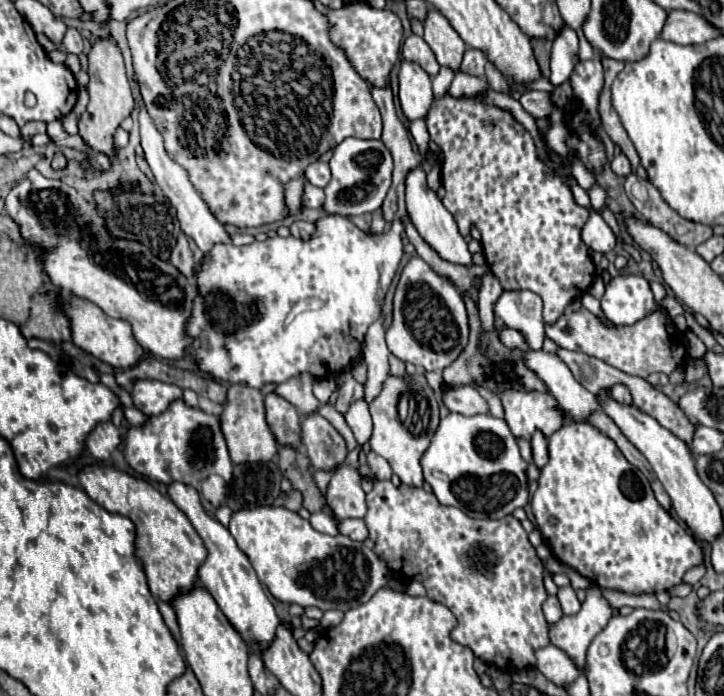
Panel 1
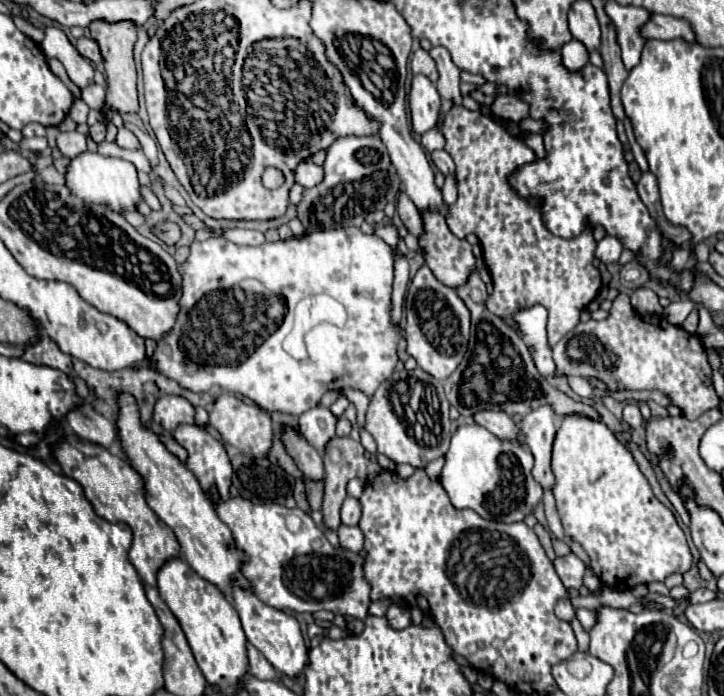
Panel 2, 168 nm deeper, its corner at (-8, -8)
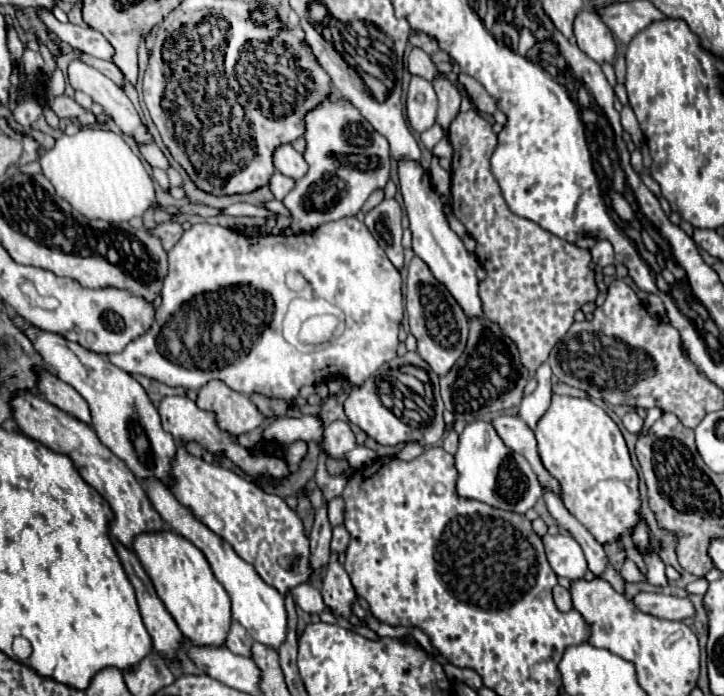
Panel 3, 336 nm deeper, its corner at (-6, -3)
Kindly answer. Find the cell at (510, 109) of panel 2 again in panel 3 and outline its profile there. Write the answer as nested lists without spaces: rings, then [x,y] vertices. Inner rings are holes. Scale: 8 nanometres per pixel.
[[[461,73],[461,75],[459,75],[459,83],[465,87],[467,95],[471,97],[471,101],[475,103],[475,107],[477,107],[481,113],[491,113],[491,115],[493,115],[493,113],[497,111],[497,99],[493,99],[477,79],[473,79],[473,77]]]

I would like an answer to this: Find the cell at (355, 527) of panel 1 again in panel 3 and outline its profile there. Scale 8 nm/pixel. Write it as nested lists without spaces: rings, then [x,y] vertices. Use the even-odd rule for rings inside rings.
[[[337,525],[337,527],[333,529],[331,549],[337,551],[337,553],[343,553],[343,551],[347,549],[347,545],[349,545],[349,539],[351,539],[351,535],[349,535],[349,531],[345,529],[345,525]]]

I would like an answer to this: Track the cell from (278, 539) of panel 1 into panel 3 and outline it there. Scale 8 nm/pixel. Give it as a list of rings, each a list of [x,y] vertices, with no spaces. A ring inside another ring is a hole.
[[[177,449],[173,477],[173,493],[177,501],[187,507],[195,519],[227,541],[245,563],[253,565],[267,585],[275,587],[281,595],[287,595],[297,585],[311,583],[315,569],[309,561],[309,537],[295,509],[291,509],[281,497],[269,495],[229,469],[193,457],[185,449]]]

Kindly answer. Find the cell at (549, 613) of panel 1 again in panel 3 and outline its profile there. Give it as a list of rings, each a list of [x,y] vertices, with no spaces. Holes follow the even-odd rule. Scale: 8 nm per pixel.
[[[557,585],[557,587],[553,589],[553,599],[555,599],[555,605],[557,605],[559,611],[571,611],[571,609],[573,609],[571,593],[569,593],[565,587]]]

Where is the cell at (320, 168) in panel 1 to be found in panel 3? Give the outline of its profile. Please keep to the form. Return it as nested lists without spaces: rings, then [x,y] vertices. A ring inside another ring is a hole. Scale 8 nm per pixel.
[[[291,145],[277,147],[277,153],[273,155],[273,163],[275,163],[277,171],[281,171],[283,175],[287,175],[291,179],[305,177],[307,169],[309,169],[305,157],[301,153],[297,153]]]

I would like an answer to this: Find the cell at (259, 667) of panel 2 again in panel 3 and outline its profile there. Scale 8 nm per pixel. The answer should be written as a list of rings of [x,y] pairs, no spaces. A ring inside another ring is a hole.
[[[233,621],[225,647],[227,647],[229,651],[237,653],[237,655],[253,657],[253,653],[251,653],[251,645],[253,645],[253,641],[251,641],[251,637],[247,635],[245,627],[243,627],[243,625],[237,625],[237,621]]]

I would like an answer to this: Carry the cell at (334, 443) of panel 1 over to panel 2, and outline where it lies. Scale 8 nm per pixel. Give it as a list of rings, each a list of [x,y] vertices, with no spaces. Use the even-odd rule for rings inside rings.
[[[333,438],[327,444],[327,454],[323,456],[325,460],[325,496],[323,496],[323,526],[329,530],[337,530],[341,520],[339,520],[339,508],[347,496],[345,486],[351,478],[361,478],[361,480],[371,480],[375,478],[375,474],[379,474],[383,468],[375,462],[363,456],[363,446],[361,442],[355,442],[351,438]]]

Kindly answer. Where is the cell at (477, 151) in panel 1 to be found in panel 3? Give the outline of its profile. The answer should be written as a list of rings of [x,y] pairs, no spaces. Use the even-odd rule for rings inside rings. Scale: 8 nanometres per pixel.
[[[475,109],[459,113],[449,125],[449,141],[453,147],[453,165],[451,165],[451,209],[455,217],[467,227],[469,235],[477,241],[475,255],[481,267],[487,273],[483,285],[479,285],[479,297],[483,303],[483,315],[499,323],[503,333],[517,343],[523,365],[535,373],[537,365],[547,361],[553,345],[567,333],[573,323],[573,315],[581,309],[583,303],[595,301],[597,285],[595,273],[589,269],[591,253],[569,241],[555,237],[553,233],[541,229],[525,217],[517,217],[505,203],[499,183],[491,173],[491,155],[497,147],[497,135]]]

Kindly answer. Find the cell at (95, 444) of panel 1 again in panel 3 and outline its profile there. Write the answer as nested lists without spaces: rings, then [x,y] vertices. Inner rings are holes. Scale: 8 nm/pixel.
[[[41,373],[39,379],[39,387],[45,395],[45,399],[49,403],[53,403],[55,407],[59,407],[61,411],[65,411],[67,415],[91,425],[91,411],[89,411],[89,403],[65,381],[61,381],[59,377],[51,375],[51,373]]]

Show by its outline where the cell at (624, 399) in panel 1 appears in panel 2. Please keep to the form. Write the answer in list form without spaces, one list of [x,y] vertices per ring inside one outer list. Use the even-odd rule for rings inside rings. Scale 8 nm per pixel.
[[[627,404],[625,406],[625,410],[623,410],[623,422],[625,424],[629,424],[631,428],[641,428],[641,424],[643,424],[643,418],[641,418],[641,412],[639,412],[639,408],[637,406],[633,406],[633,404]]]

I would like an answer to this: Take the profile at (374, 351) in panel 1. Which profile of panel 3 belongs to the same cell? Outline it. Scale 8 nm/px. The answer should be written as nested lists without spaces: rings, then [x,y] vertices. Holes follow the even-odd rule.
[[[385,199],[365,215],[367,229],[387,253],[389,261],[401,271],[403,269],[403,247],[401,247],[401,207],[395,199]]]

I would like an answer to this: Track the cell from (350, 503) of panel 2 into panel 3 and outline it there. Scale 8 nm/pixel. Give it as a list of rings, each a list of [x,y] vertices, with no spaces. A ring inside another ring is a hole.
[[[335,497],[329,501],[329,521],[333,527],[345,521],[345,501],[341,497]]]

